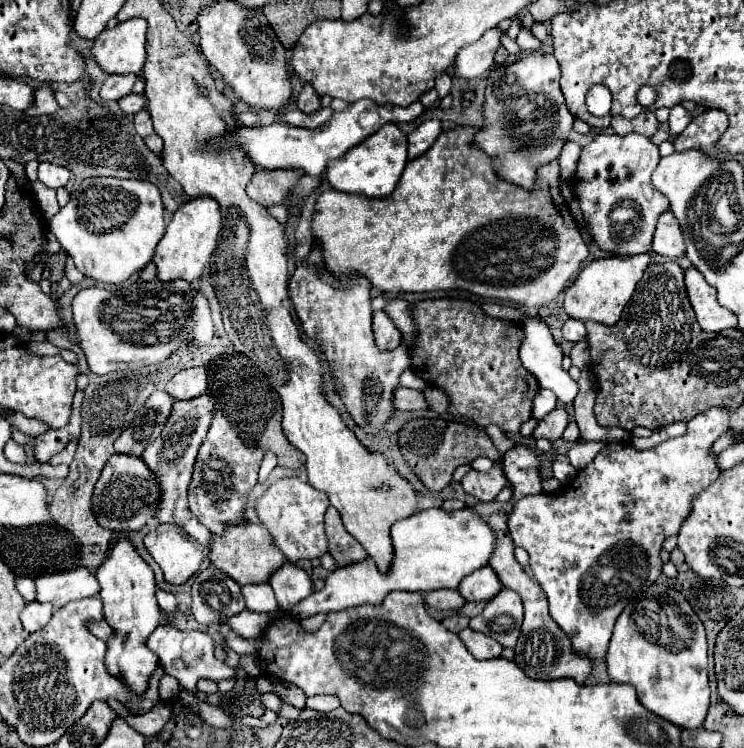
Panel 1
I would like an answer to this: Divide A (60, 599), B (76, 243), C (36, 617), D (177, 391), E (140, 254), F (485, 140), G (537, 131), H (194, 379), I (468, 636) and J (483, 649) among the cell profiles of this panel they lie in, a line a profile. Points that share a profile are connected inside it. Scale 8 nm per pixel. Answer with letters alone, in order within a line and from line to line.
A
B E
C
D H
F G
I J

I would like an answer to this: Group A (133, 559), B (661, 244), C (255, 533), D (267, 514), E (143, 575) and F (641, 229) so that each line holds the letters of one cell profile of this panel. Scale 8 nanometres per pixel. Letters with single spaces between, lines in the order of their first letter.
A E
B
C
D
F

